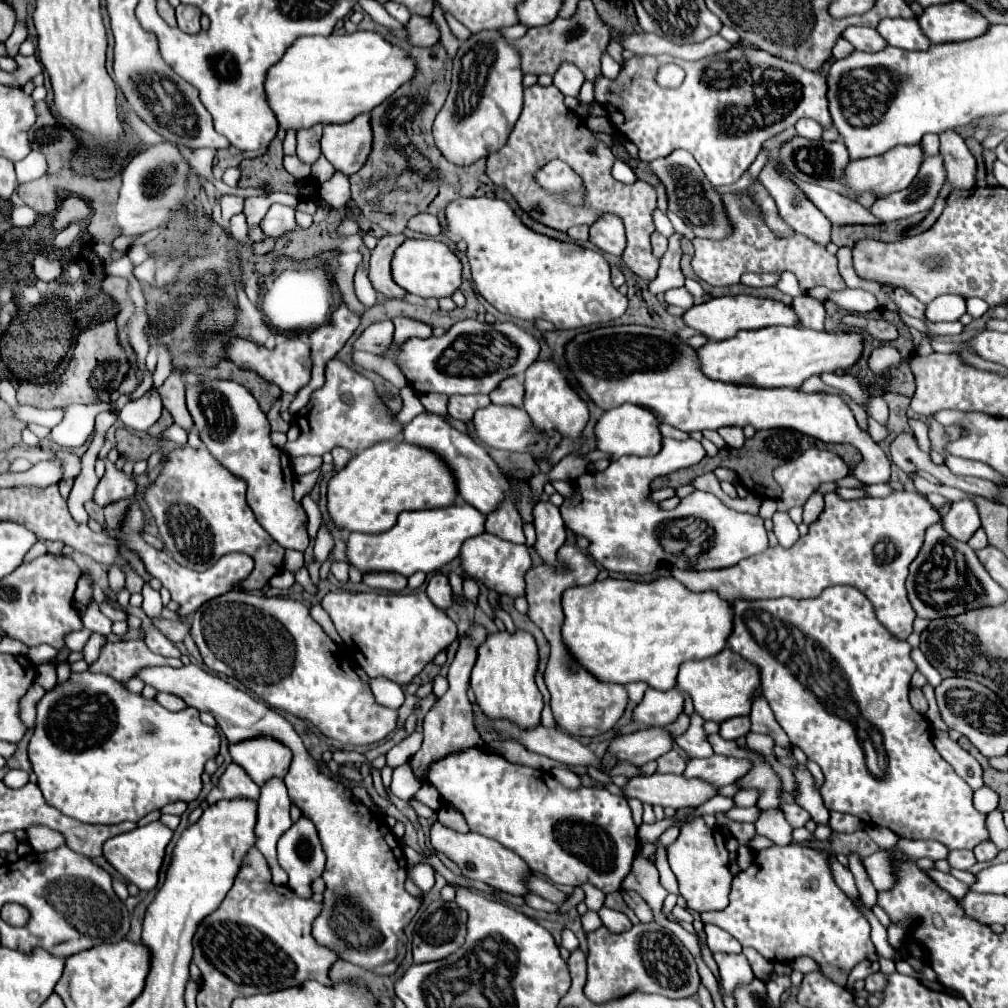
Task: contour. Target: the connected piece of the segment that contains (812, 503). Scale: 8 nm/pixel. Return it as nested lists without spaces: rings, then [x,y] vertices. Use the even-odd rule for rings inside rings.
[[[818,492],[813,493],[803,507],[803,522],[810,525],[818,518],[823,508],[823,495]]]

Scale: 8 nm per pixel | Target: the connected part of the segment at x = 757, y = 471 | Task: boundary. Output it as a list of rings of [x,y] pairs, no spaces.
[[[768,429],[768,431],[756,431],[756,435],[752,439],[748,439],[744,443],[742,449],[730,449],[730,447],[724,447],[718,451],[718,461],[720,461],[720,467],[728,467],[732,471],[738,473],[738,479],[742,479],[740,483],[756,497],[770,497],[770,499],[778,499],[780,497],[780,487],[776,485],[776,481],[772,479],[772,471],[778,467],[778,459],[790,459],[792,455],[800,455],[804,453],[808,447],[820,447],[820,449],[828,449],[828,451],[834,451],[838,453],[848,467],[856,467],[860,461],[862,461],[862,455],[860,451],[854,447],[854,445],[830,445],[830,443],[822,443],[818,439],[812,439],[808,435],[802,435],[798,431],[790,431],[790,429]]]

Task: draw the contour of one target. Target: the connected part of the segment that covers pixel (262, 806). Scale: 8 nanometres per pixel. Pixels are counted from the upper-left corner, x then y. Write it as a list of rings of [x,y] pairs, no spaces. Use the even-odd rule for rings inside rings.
[[[270,779],[262,785],[258,799],[258,821],[256,821],[256,847],[272,867],[272,881],[286,885],[288,875],[276,861],[276,843],[290,829],[290,797],[282,779]]]

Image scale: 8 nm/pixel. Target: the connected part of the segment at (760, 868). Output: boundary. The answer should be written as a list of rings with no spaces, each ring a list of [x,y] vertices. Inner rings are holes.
[[[798,843],[756,851],[752,865],[734,877],[730,905],[722,911],[702,913],[702,921],[718,925],[742,947],[754,947],[770,961],[790,963],[808,955],[818,961],[826,977],[842,987],[850,969],[874,953],[870,923],[832,881],[828,853]]]

